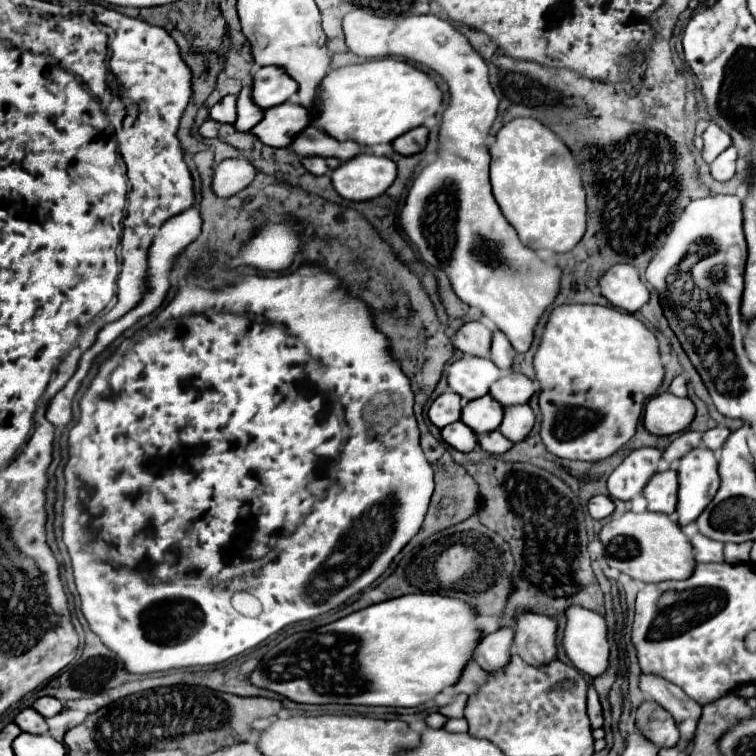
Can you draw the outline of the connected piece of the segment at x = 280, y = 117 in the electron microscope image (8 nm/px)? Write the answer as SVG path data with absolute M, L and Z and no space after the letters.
M284 102L280 106L268 108L264 112L264 120L258 122L250 132L258 136L264 144L274 148L288 148L292 138L300 134L300 130L308 128L312 122L312 114L300 104Z

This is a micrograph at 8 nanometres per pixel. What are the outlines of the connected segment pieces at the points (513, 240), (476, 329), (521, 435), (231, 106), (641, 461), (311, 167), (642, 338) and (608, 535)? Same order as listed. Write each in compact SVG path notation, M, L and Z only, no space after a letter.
M358 8L344 16L342 26L346 46L356 56L368 60L400 56L436 70L448 82L450 102L440 126L440 156L416 176L400 212L400 224L412 244L418 248L422 260L448 274L456 296L468 306L480 308L484 316L488 316L498 326L498 330L506 334L516 352L526 352L534 340L538 320L560 292L560 268L556 264L544 262L532 248L524 246L520 238L516 238L516 230L512 230L512 224L504 218L504 214L500 214L500 206L496 206L496 198L492 198L492 186L488 182L490 154L486 148L486 136L496 118L498 98L488 82L486 62L470 46L464 34L434 14L420 14L412 18L382 18L370 14L370 10Z
M468 322L460 328L452 342L460 352L484 358L492 344L492 332L482 322Z
M528 404L520 406L506 406L504 408L504 420L500 424L500 432L512 440L512 442L522 442L534 428L536 416Z
M224 96L216 106L210 108L210 118L216 122L226 122L226 124L236 122L236 98Z
M654 448L632 450L608 478L610 498L632 500L634 496L642 494L646 482L656 472L656 464L660 458L662 452Z
M320 156L302 158L302 164L304 164L304 168L306 168L308 172L312 172L312 174L316 174L316 176L322 176L322 174L326 174L326 172L330 170L326 158L320 158Z
M590 304L552 310L534 368L540 386L542 442L554 456L586 462L612 456L634 436L644 404L664 380L656 336L628 312Z
M626 512L620 518L612 518L600 532L600 542L606 548L606 562L618 568L622 574L642 582L662 582L662 580L684 580L690 578L696 568L692 558L692 544L684 536L682 528L672 522L666 514L654 512Z

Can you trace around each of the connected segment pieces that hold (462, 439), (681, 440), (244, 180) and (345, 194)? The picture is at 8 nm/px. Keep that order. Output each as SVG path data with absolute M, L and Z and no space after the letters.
M454 422L446 428L442 428L442 438L452 448L456 448L464 454L472 452L472 450L478 450L478 436L474 434L474 430L464 426L464 422Z
M684 432L682 436L678 436L664 452L664 460L666 462L674 462L680 460L684 454L688 454L694 448L702 446L702 434L700 432Z
M228 158L216 166L212 188L216 196L228 198L244 190L244 186L248 186L248 182L252 182L254 176L256 176L256 170L252 170L252 166L244 162L244 158Z
M358 154L332 172L336 192L346 200L372 200L384 194L396 178L396 164L386 156Z

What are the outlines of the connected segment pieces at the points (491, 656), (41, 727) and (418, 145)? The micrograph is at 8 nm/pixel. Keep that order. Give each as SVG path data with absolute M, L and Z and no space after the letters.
M500 628L492 634L486 634L476 650L476 662L486 672L500 672L512 658L512 628Z
M34 708L22 710L14 722L20 726L22 732L28 732L28 734L46 734L48 732L48 724L46 724L44 716L40 716Z
M418 126L392 142L392 146L404 156L422 152L426 148L426 144L428 144L428 128L424 128L424 126Z

